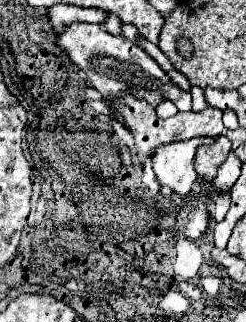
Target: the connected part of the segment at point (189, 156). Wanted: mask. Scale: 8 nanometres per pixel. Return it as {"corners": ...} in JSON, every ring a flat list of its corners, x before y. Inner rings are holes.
{"corners":[[197,137,185,142,171,142,157,148,153,156,155,178,161,188,169,188,175,196,185,196,197,182,193,158,199,146,211,144,216,137]]}

